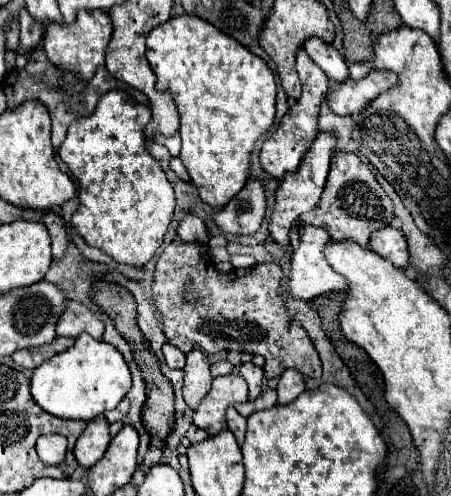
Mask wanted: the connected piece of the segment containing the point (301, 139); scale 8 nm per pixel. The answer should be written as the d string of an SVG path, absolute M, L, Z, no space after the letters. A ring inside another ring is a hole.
M301 47L295 59L295 69L297 75L301 79L301 97L291 103L289 111L283 115L277 131L263 143L259 159L261 159L261 167L275 179L281 179L287 171L295 171L307 151L307 147L311 147L311 143L317 137L317 117L319 117L319 105L325 101L325 95L329 91L329 79L323 73L323 69L319 69L313 59L305 53L305 49Z

